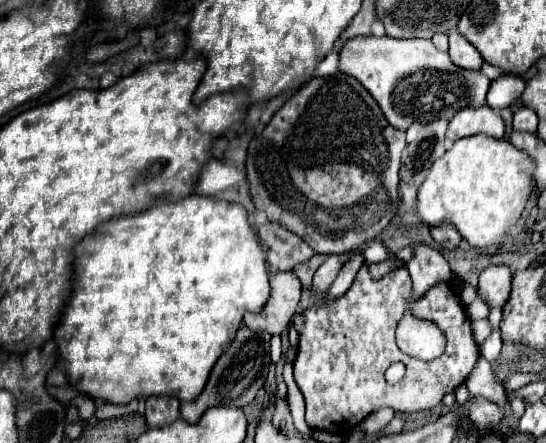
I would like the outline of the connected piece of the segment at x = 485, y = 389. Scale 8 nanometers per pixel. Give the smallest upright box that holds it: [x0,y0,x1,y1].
[465,356,511,418]

